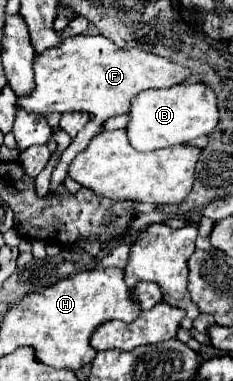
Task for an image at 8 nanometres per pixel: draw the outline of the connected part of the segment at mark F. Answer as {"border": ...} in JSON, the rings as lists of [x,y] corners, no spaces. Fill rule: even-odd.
{"border":[[[77,35],[69,37],[55,49],[37,55],[35,59],[35,91],[17,99],[17,107],[33,113],[73,113],[85,111],[93,115],[91,123],[99,127],[105,119],[129,111],[129,101],[145,89],[159,89],[183,83],[191,71],[175,65],[165,57],[147,53],[143,49],[123,49],[105,35]]]}

